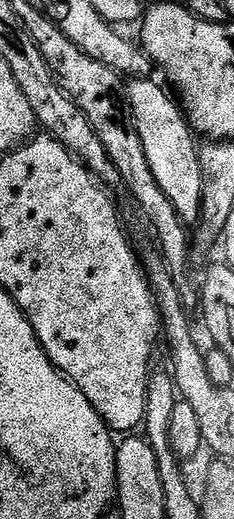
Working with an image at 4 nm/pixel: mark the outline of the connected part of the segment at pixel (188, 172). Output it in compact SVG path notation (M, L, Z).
M131 78L126 81L129 110L133 110L133 122L137 122L137 134L141 134L141 146L145 146L145 158L157 177L157 183L161 190L165 190L169 202L173 202L173 210L177 210L183 223L191 226L198 221L202 210L200 145L196 133L187 123L180 101L162 83L159 85L151 79Z

